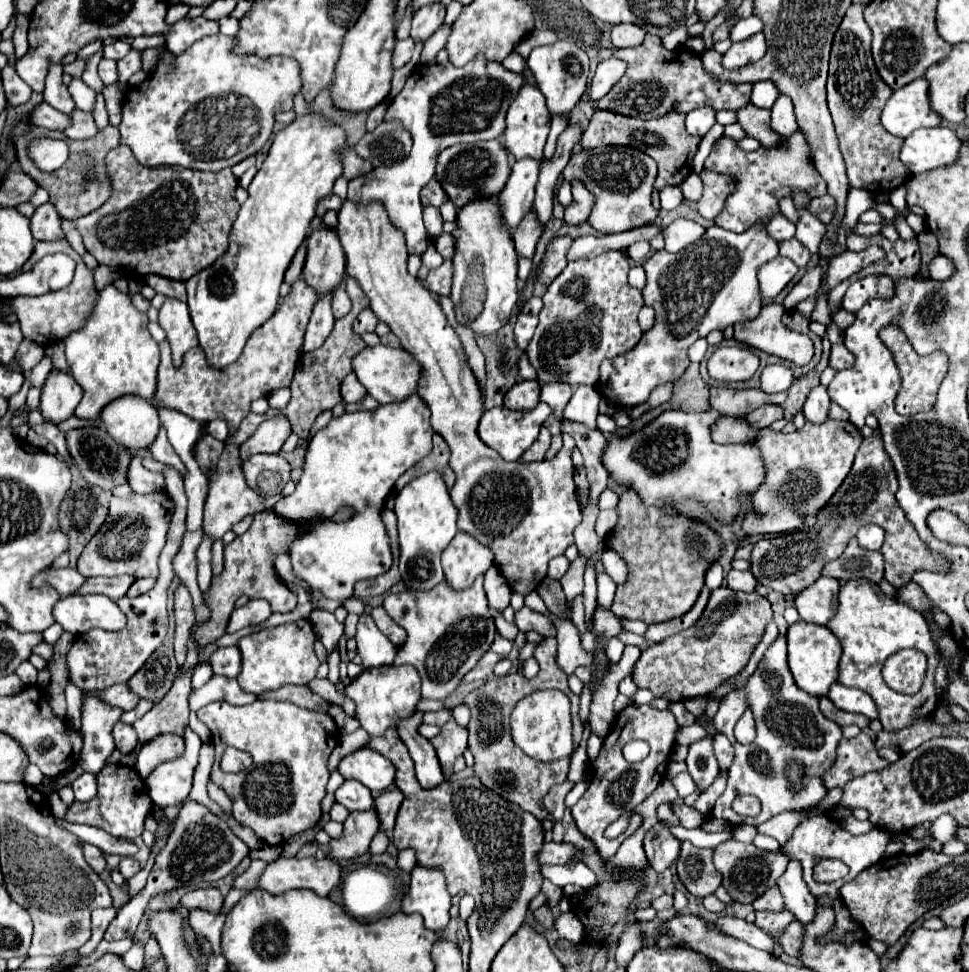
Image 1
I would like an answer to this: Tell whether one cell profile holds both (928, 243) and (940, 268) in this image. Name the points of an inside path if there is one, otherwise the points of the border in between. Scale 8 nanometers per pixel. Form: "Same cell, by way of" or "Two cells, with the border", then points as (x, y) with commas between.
Two cells, with the border (929, 277), (927, 267), (929, 266), (929, 263), (931, 263), (931, 261), (937, 255), (939, 255)

